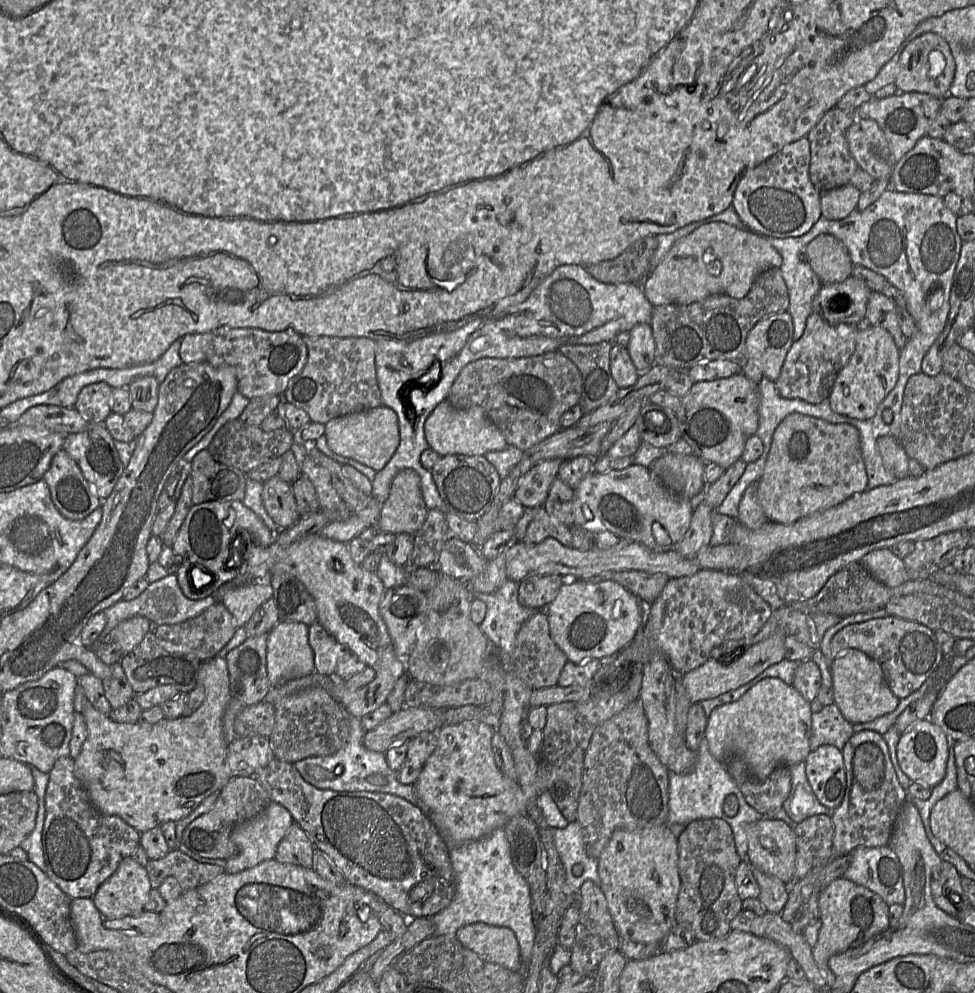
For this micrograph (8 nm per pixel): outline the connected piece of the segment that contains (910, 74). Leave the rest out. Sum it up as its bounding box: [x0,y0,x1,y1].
[894,32,955,99]

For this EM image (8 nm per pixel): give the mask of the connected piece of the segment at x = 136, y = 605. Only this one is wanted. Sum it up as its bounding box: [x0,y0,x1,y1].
[100,573,218,639]

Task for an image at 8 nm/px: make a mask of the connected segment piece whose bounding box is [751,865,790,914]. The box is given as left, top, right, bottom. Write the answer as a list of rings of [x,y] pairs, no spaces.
[[[752,865],[751,871],[760,888],[759,901],[766,912],[781,913],[788,900],[790,885]]]

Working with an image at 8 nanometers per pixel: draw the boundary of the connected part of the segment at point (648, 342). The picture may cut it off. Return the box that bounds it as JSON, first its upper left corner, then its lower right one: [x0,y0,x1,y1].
[626,324,655,373]

